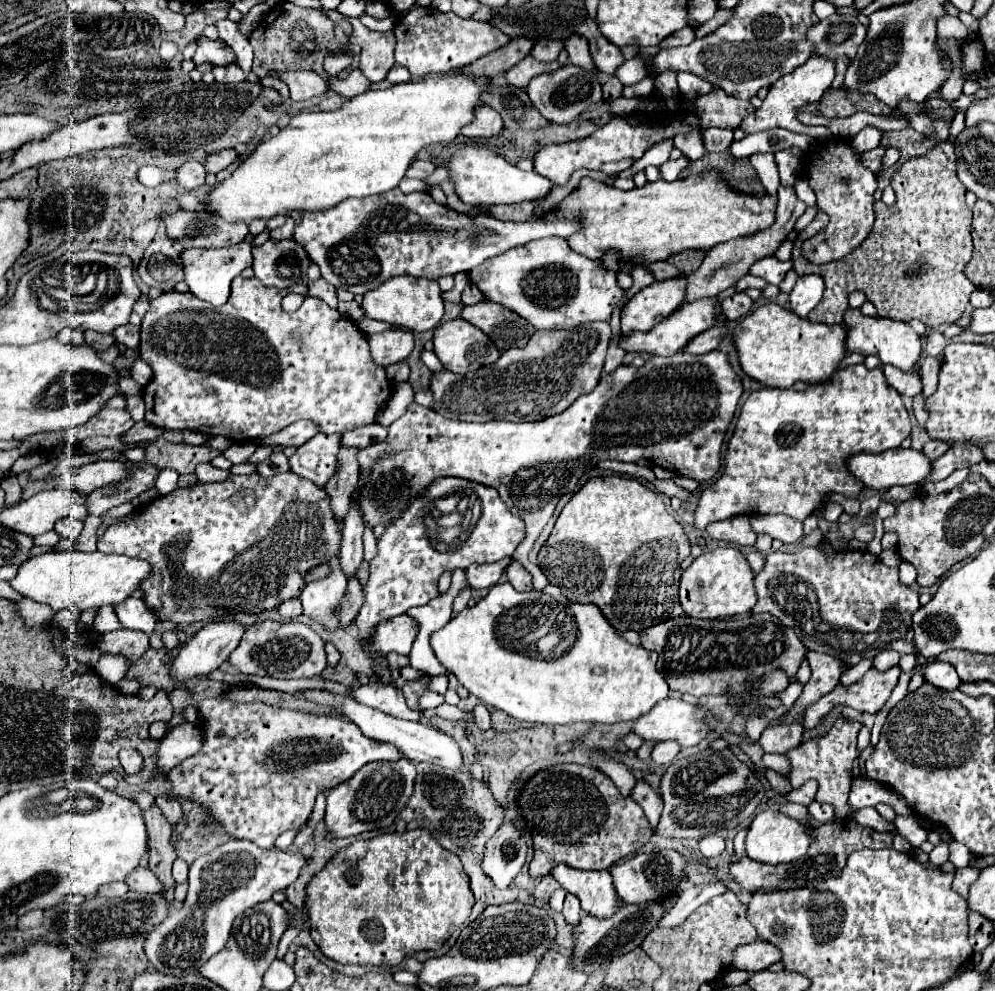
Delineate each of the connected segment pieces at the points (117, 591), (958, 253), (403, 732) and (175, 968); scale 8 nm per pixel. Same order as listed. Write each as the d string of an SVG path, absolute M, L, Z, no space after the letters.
M47 551L25 561L19 567L15 579L9 585L39 603L47 603L53 611L77 607L81 611L89 607L101 607L109 603L123 603L123 599L131 597L141 583L151 577L151 565L143 559L127 557L127 555L107 555L101 551L83 553L83 551Z
M939 141L925 155L905 161L899 167L899 171L891 177L891 187L897 195L895 205L891 205L891 207L875 205L875 225L871 229L871 235L867 235L867 239L847 257L833 261L833 263L825 263L825 265L813 265L801 257L801 243L811 237L811 229L821 229L819 217L823 217L823 215L817 215L805 227L805 231L799 233L797 239L793 241L793 253L791 253L793 271L797 275L815 273L815 275L823 277L823 281L825 281L825 295L823 295L819 307L815 307L815 311L811 311L811 315L809 315L811 321L819 321L819 323L827 323L827 325L841 323L841 317L845 315L845 309L847 309L847 295L851 291L863 291L867 295L867 299L877 307L881 317L903 319L903 321L919 319L927 327L955 323L967 309L969 295L977 289L963 273L965 265L971 259L971 251L973 251L971 233L969 233L971 209L967 209L967 205L965 205L965 187L963 187L963 183L959 183L959 179L955 175L953 143Z
M307 689L303 691L311 701L319 703L319 705L329 705L333 709L339 709L343 711L343 715L349 719L349 721L355 721L359 725L359 729L367 735L367 737L373 737L373 739L379 739L379 741L387 741L387 743L395 743L395 747L399 747L399 751L415 761L415 763L431 763L431 765L439 765L443 769L453 769L453 771L463 771L463 755L459 751L459 745L455 743L455 739L451 739L449 735L433 729L433 727L427 727L423 723L413 723L413 721L403 721L403 719L395 719L391 715L385 715L383 711L377 711L377 709L371 709L359 701L353 701L353 699L345 699L343 695L337 695L337 693L331 693L331 691L321 691L321 689Z
M243 839L227 841L211 853L201 855L189 865L189 893L183 907L169 913L167 919L151 931L151 937L147 937L145 951L151 965L165 975L197 973L209 957L225 947L231 923L241 911L255 903L269 901L277 891L285 891L307 865L309 857L301 851L261 849Z

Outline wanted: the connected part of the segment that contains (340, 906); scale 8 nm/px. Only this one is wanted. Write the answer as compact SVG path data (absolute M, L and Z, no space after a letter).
M417 827L417 829L405 831L403 835L379 835L379 837L369 839L369 841L355 841L351 847L339 851L333 857L333 861L329 861L327 867L321 873L317 873L311 879L311 883L307 885L307 905L309 905L311 937L325 957L329 957L341 965L373 965L373 967L389 965L389 967L397 967L405 957L411 957L419 951L429 951L429 949L441 947L451 937L451 933L469 917L469 913L473 909L473 893L469 887L469 875L463 871L459 857L449 853L447 849L443 849L427 829Z

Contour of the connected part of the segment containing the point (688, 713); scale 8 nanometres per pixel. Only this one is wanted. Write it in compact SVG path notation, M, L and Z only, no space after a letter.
M667 697L633 723L633 733L655 743L675 739L679 745L691 747L701 743L711 729L707 727L707 711L703 707Z

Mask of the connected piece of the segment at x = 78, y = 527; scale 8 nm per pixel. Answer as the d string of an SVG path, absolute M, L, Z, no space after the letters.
M59 519L55 523L55 533L59 535L59 539L65 541L75 541L83 531L83 521L79 519Z

